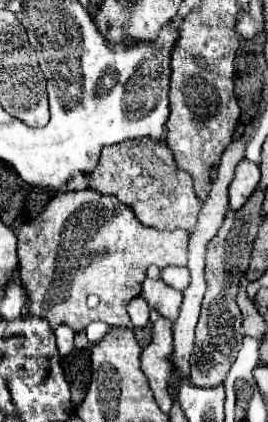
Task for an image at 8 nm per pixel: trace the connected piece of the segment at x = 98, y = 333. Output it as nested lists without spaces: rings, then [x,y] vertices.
[[[92,322],[92,324],[86,328],[86,334],[88,334],[88,342],[90,342],[90,344],[98,344],[108,332],[110,332],[110,326],[104,324],[104,322]]]

